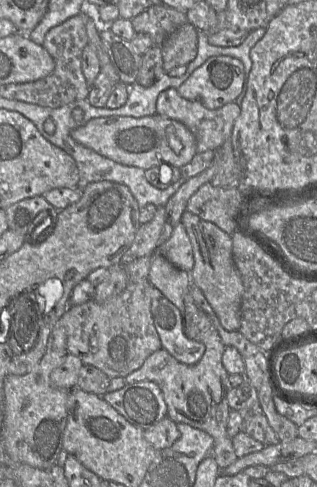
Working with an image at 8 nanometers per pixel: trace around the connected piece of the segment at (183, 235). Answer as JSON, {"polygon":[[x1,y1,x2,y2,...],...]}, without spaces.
{"polygon":[[179,222,167,241,156,253,162,254,174,266,190,272,194,266,193,248,184,225]]}

